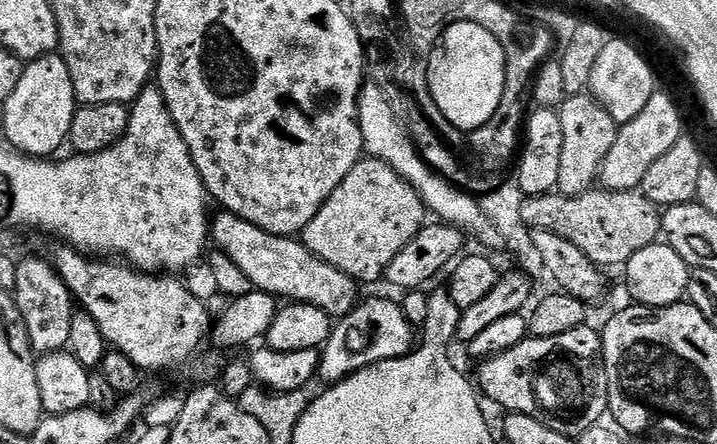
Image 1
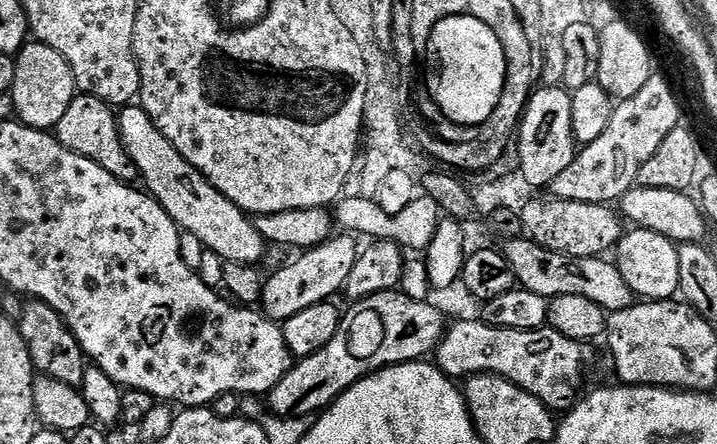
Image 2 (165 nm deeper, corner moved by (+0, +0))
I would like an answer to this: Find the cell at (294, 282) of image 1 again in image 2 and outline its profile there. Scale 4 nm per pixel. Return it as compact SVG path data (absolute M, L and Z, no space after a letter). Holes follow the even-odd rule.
M128 106L119 113L120 137L124 143L124 149L128 152L128 158L132 161L135 171L144 175L147 191L170 214L170 218L176 223L177 228L194 234L203 243L205 249L213 251L225 262L259 265L259 260L264 256L266 242L262 234L258 234L253 217L244 212L230 198L225 196L208 181L184 155L173 146L156 128L154 121L150 119L143 107Z

